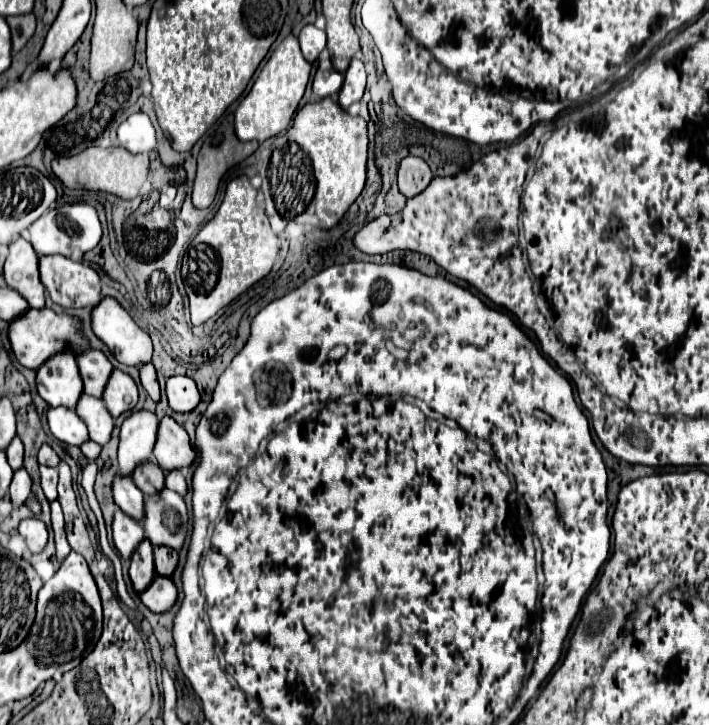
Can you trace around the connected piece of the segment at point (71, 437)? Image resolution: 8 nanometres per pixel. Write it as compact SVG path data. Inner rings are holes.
M50 407L48 413L48 425L56 439L68 443L68 445L82 445L88 439L88 429L84 421L76 415L74 409L68 407Z

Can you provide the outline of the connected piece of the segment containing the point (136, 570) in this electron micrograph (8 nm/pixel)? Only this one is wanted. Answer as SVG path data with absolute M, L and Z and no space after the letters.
M142 539L136 551L130 557L130 579L134 583L136 593L140 593L154 579L154 559L152 559L152 543Z

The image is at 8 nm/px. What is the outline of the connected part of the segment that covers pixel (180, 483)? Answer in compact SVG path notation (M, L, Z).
M172 469L166 473L166 487L176 493L182 493L182 495L186 493L186 479L180 469Z

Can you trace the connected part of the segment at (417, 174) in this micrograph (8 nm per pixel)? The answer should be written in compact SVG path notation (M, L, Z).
M420 157L402 159L398 169L398 187L400 193L404 193L406 197L414 197L420 191L424 191L432 179L434 175L424 159Z

